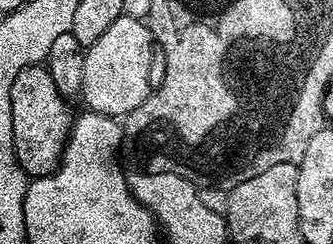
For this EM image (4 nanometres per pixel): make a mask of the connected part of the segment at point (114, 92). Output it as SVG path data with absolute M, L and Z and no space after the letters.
M121 16L96 38L96 42L85 49L84 74L82 75L82 91L80 100L86 103L85 107L92 112L99 112L105 116L125 118L129 112L136 110L140 102L144 102L152 91L150 75L156 72L156 45L154 36L150 32L145 20L137 20L131 16Z

